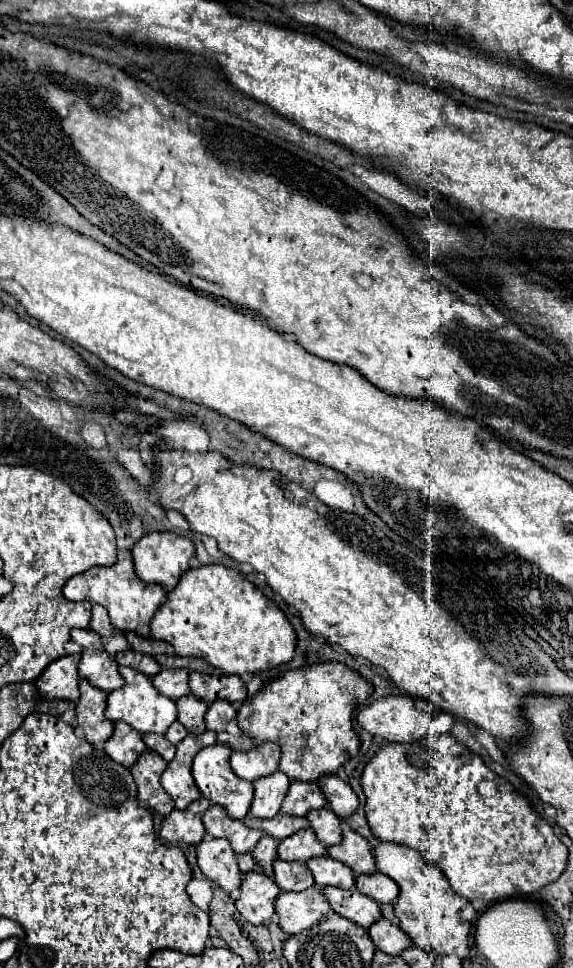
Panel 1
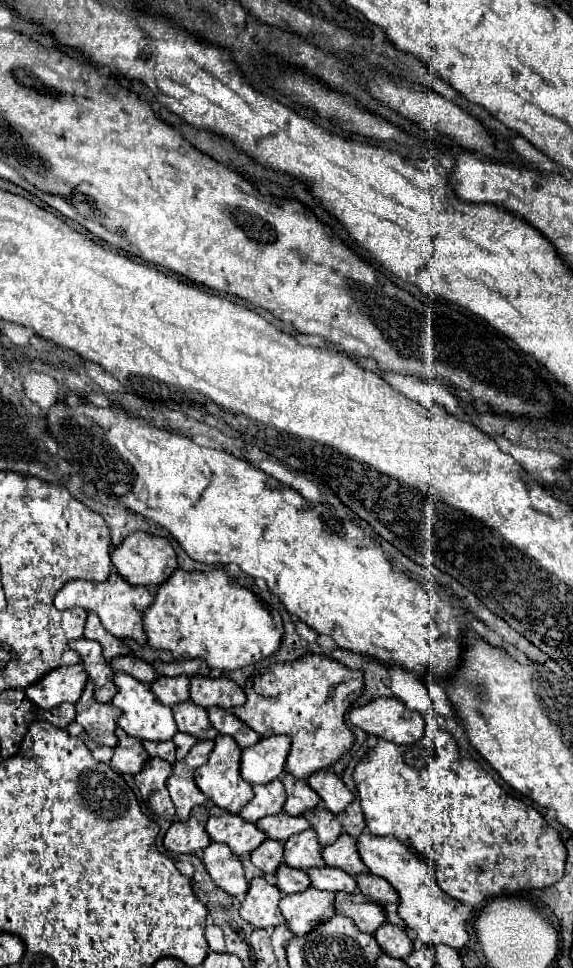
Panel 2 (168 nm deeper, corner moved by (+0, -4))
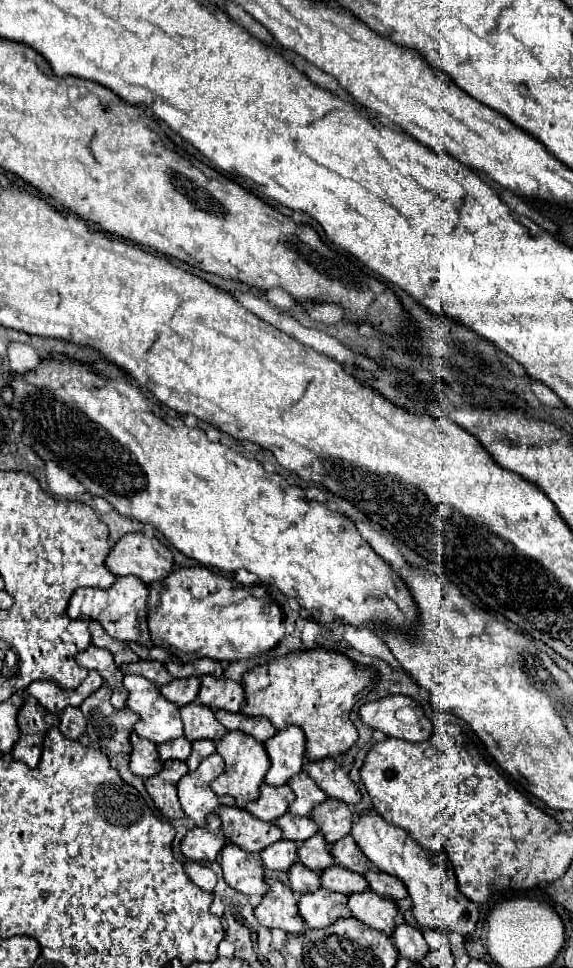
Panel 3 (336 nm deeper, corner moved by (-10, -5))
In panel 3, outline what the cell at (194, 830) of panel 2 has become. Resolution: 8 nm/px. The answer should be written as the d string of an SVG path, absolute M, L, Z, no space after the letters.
M217 813L207 815L205 827L195 827L187 831L181 841L181 853L191 861L215 861L217 853L225 845L221 831L221 821Z

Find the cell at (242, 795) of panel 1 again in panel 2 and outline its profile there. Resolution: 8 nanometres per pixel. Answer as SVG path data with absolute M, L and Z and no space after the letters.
M219 734L215 738L215 748L209 756L209 762L205 766L197 768L197 772L195 772L195 782L197 782L199 790L205 796L209 796L219 808L225 808L233 814L237 814L253 798L251 784L245 782L239 774L239 764L241 764L241 748L237 746L237 742L231 736Z

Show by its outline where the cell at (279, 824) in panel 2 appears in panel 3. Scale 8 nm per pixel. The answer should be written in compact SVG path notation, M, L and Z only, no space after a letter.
M285 813L275 821L275 825L283 831L283 837L295 843L303 843L305 839L313 837L317 833L317 825L311 817L297 817L291 813Z

